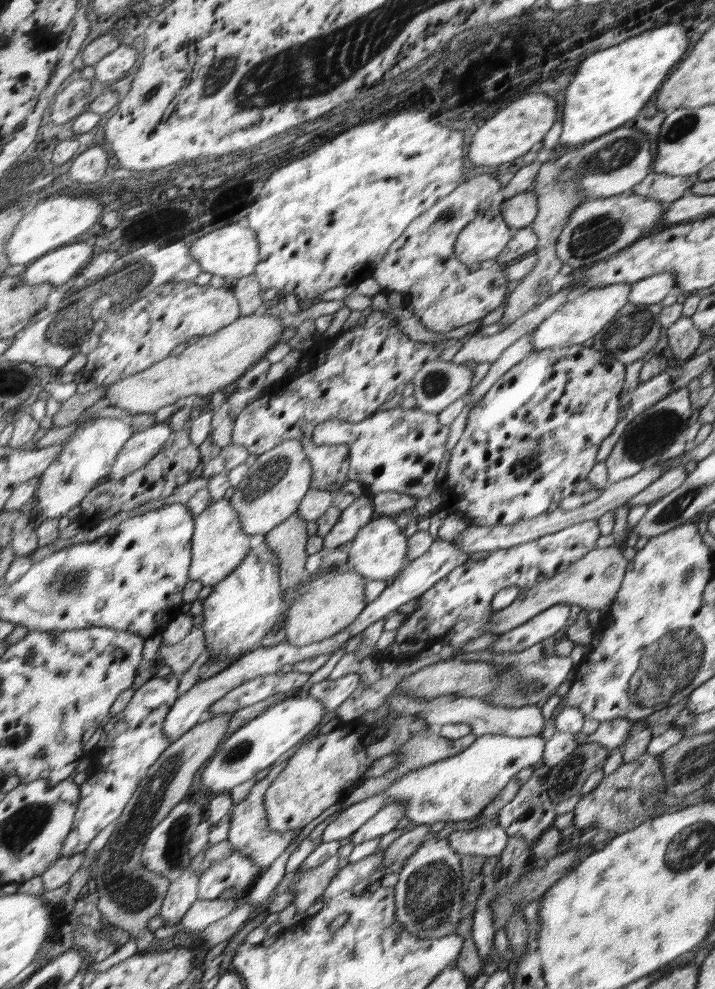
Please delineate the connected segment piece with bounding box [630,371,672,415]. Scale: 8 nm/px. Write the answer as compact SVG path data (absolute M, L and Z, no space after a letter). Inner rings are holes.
M668 371L662 372L655 378L638 384L638 388L630 395L632 398L630 409L636 415L640 414L647 408L664 400L671 392L670 375Z

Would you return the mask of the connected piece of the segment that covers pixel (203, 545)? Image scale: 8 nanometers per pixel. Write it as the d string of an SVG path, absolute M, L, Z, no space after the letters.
M230 496L224 497L222 500L214 501L206 510L196 516L196 532L193 538L194 557L191 566L191 580L201 580L206 586L215 587L222 580L230 576L246 560L250 548L250 534L246 534L243 529L243 520L240 513L234 508Z

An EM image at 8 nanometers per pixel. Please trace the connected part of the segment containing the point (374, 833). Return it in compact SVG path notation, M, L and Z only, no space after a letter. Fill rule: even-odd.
M392 801L385 804L370 820L367 820L356 832L351 835L351 842L362 844L365 840L377 838L395 830L395 826L404 817L406 801Z

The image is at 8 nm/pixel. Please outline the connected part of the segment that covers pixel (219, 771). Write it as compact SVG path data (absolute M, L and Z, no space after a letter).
M295 693L269 707L266 712L250 720L246 727L240 728L230 740L225 740L203 772L203 784L211 796L233 792L236 787L250 781L260 770L274 764L274 760L278 760L280 754L284 754L304 739L320 724L325 715L326 710L321 700L316 700L310 695L300 697Z

